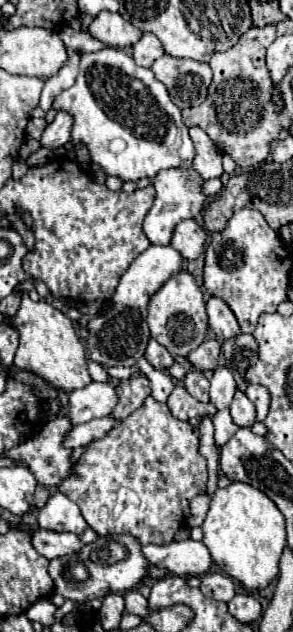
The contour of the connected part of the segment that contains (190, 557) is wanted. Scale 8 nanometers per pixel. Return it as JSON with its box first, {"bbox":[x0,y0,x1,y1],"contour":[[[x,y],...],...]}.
{"bbox":[143,539,213,577],"contour":[[[193,539],[173,541],[169,545],[145,545],[143,553],[149,565],[165,567],[179,577],[207,573],[213,565],[207,547],[201,541]]]}

